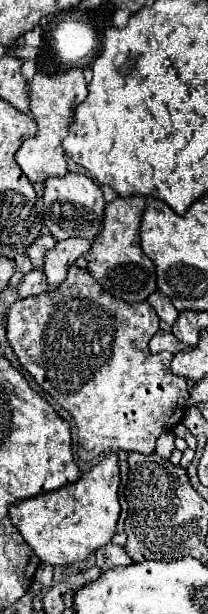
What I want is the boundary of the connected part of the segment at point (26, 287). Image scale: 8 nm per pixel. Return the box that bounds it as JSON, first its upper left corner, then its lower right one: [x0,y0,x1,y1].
[19,269,47,299]

